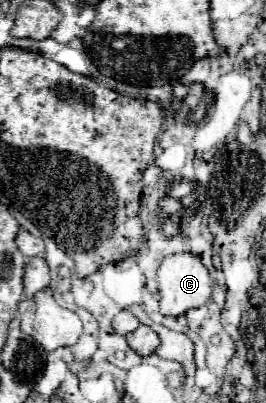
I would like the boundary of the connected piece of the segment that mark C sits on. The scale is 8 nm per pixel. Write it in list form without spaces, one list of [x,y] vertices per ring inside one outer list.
[[[194,253],[168,255],[158,269],[158,291],[160,291],[160,313],[162,315],[184,315],[192,307],[200,307],[210,299],[212,279],[200,257]]]

